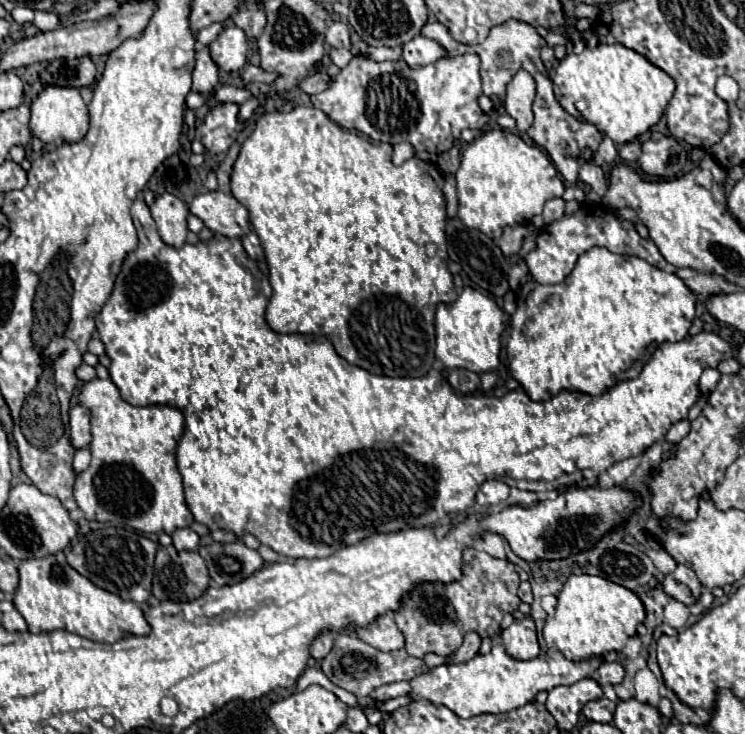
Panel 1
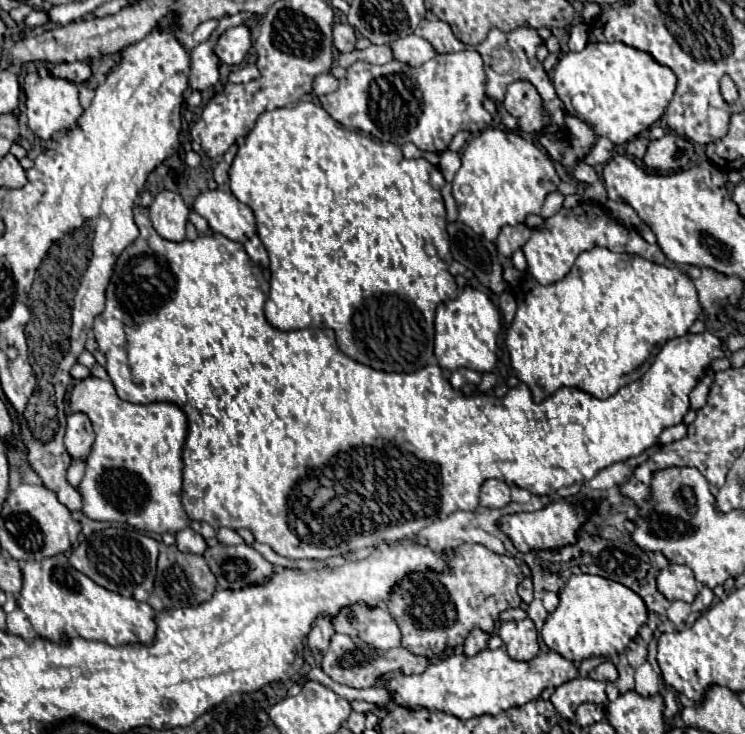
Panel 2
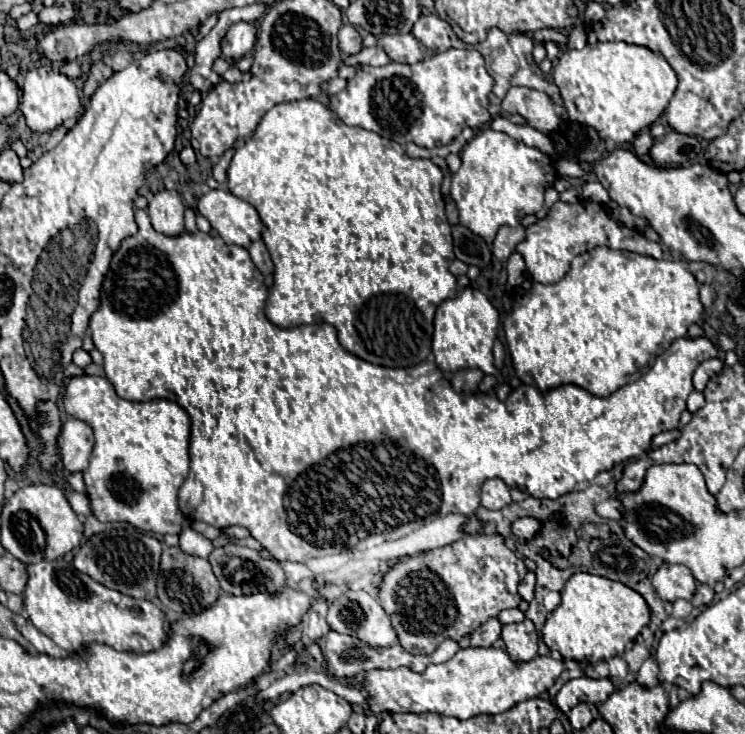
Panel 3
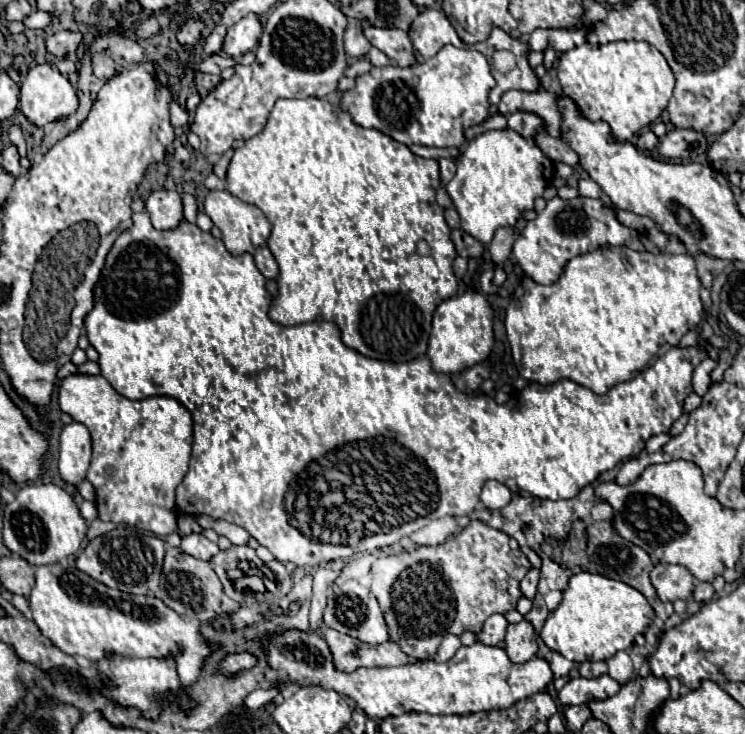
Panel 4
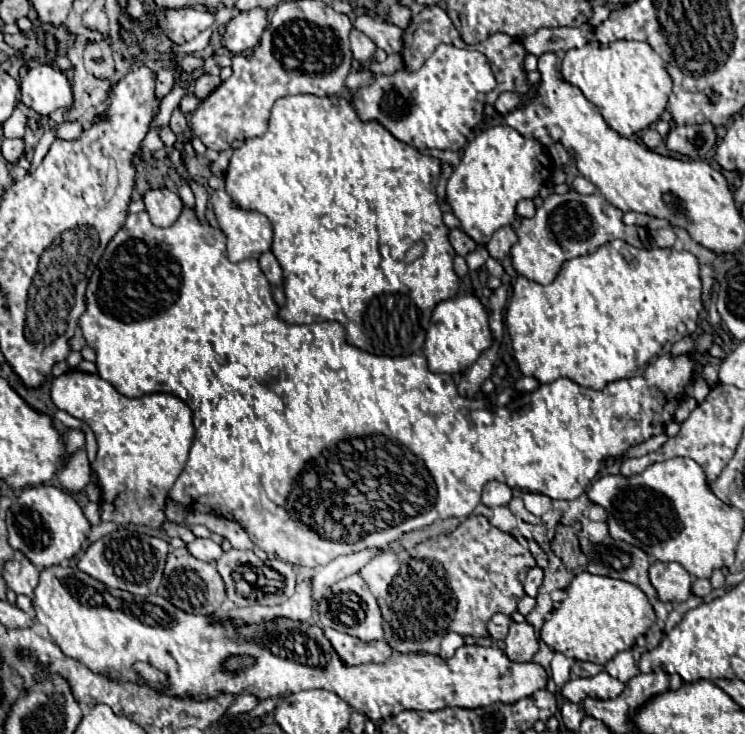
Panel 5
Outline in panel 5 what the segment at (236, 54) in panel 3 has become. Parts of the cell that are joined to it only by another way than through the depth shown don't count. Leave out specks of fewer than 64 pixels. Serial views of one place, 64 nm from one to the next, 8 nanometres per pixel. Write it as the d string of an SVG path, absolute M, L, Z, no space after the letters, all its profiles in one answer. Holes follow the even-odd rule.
M252 8L246 12L236 14L224 28L222 44L232 54L242 54L250 48L254 48L268 24L268 12L262 8Z

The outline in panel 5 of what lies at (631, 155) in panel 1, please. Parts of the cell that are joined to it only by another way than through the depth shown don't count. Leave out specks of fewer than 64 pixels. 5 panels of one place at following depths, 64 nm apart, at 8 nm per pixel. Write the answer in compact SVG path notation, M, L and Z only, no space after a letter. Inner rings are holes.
M654 126L646 128L646 130L640 134L640 140L642 140L650 150L656 150L658 146L662 146L662 144L664 144L664 138L656 132L656 128L654 128Z

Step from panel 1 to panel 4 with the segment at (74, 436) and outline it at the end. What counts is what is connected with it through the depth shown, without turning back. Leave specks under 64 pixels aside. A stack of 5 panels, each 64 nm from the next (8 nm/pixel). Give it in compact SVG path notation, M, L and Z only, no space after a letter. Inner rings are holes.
M72 422L64 426L60 434L60 462L58 470L66 484L78 486L86 480L86 470L90 466L92 438L84 424Z

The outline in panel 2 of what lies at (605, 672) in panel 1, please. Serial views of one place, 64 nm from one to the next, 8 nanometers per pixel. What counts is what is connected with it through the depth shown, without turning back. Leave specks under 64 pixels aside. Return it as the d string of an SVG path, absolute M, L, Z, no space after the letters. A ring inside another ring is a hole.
M602 662L589 673L589 677L598 681L614 682L618 678L618 670L612 662Z

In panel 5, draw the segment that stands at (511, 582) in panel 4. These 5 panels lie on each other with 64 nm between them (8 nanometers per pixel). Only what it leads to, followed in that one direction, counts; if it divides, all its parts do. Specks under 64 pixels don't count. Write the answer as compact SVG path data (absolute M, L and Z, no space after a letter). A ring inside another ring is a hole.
M470 514L450 534L440 534L436 540L420 542L412 550L402 550L398 554L394 552L380 554L360 570L360 576L378 600L384 618L382 622L384 640L388 642L388 646L404 654L410 652L438 654L440 640L448 632L458 632L462 636L474 638L488 638L486 624L496 612L502 614L516 612L520 598L526 596L524 580L526 572L532 566L536 566L534 556L512 534L506 534L500 528L492 526L484 516Z

